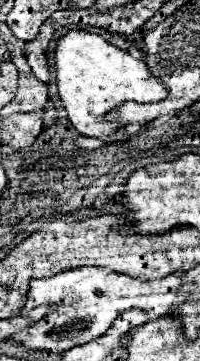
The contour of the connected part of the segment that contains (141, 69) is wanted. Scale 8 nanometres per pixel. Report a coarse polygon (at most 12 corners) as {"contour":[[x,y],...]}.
{"contour":[[72,29],[54,49],[56,87],[82,135],[116,143],[104,115],[152,103],[144,61]]}

